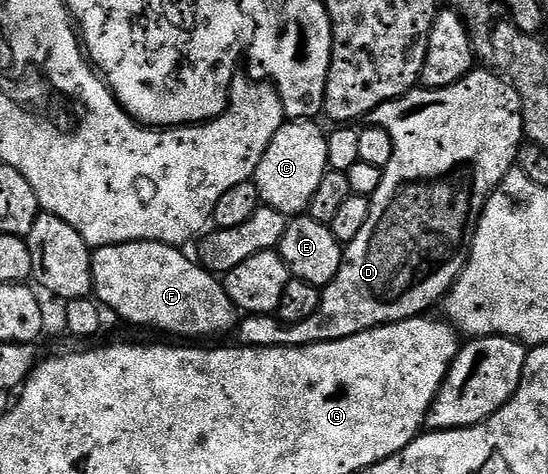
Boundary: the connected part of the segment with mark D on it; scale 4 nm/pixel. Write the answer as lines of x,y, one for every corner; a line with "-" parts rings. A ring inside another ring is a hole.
486,67
475,68
467,77
462,77
456,83
448,87
439,89
427,89
425,87
415,87
403,97
397,97
395,101
386,101
380,107
376,107
369,115
369,124
378,125
388,131
394,140
394,163
392,174
394,173
394,189
383,187
374,192
370,198
370,218
368,223
364,223
364,228
360,230
360,235
352,239
352,243
345,246
342,254
342,266
332,279
330,285
321,290
322,302
318,305
318,310
304,323
285,326
274,315
246,315
241,318
236,329
236,337
239,337
243,346
259,349
260,347
280,347
288,345
291,347
301,347
303,345
315,345
325,341
339,341
345,337
351,337
357,333
363,333
365,329
374,329
377,325
391,325
394,321
403,321
409,317
421,317
434,304
441,302
450,289
458,281
458,277
464,271
464,267
470,261
470,245
474,241
474,232
478,229
478,220
482,217
482,212
486,206
486,200
494,194
494,189
508,175
508,171
515,168
518,160
518,149
524,144
524,126
522,124
522,100
517,89
505,76
491,71
-
425,177
434,177
426,185

